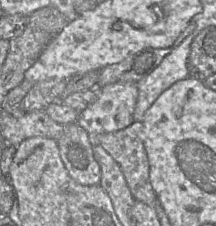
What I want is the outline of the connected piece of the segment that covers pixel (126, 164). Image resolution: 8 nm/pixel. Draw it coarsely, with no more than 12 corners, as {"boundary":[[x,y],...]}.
{"boundary":[[142,122],[93,135],[119,164],[134,199],[155,208]]}

